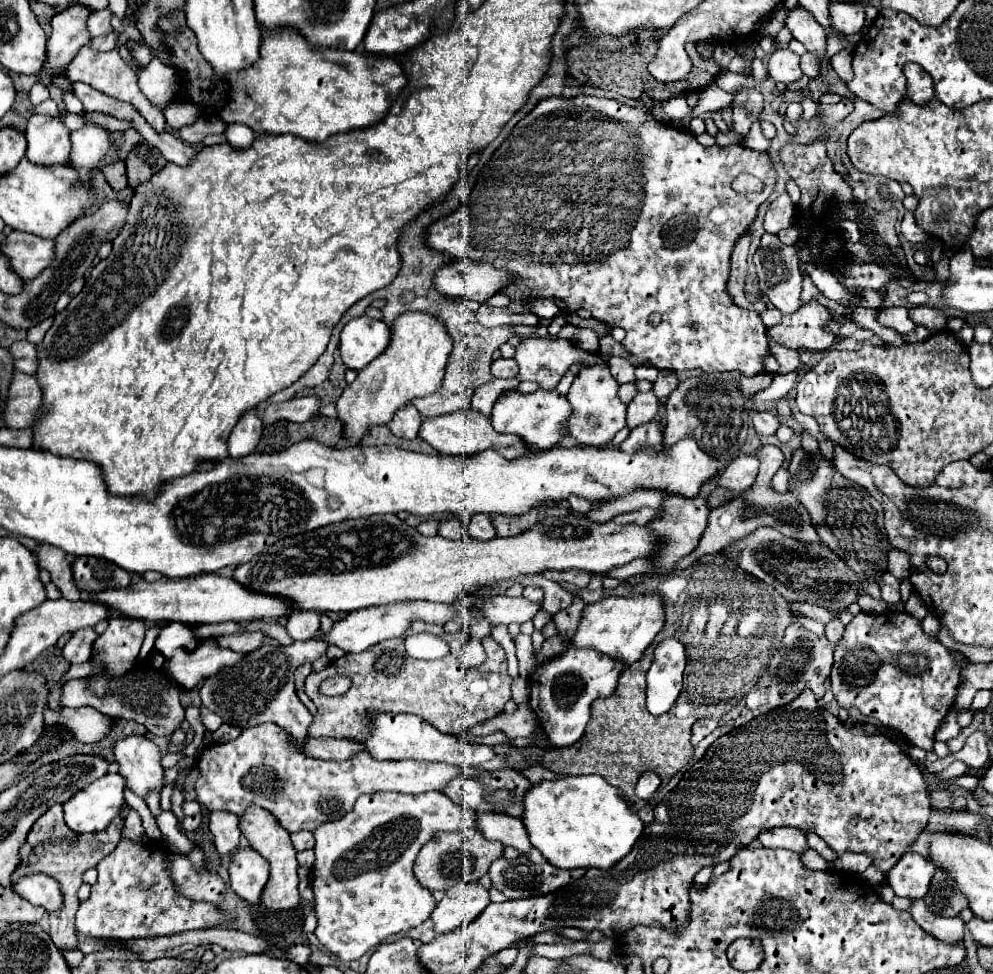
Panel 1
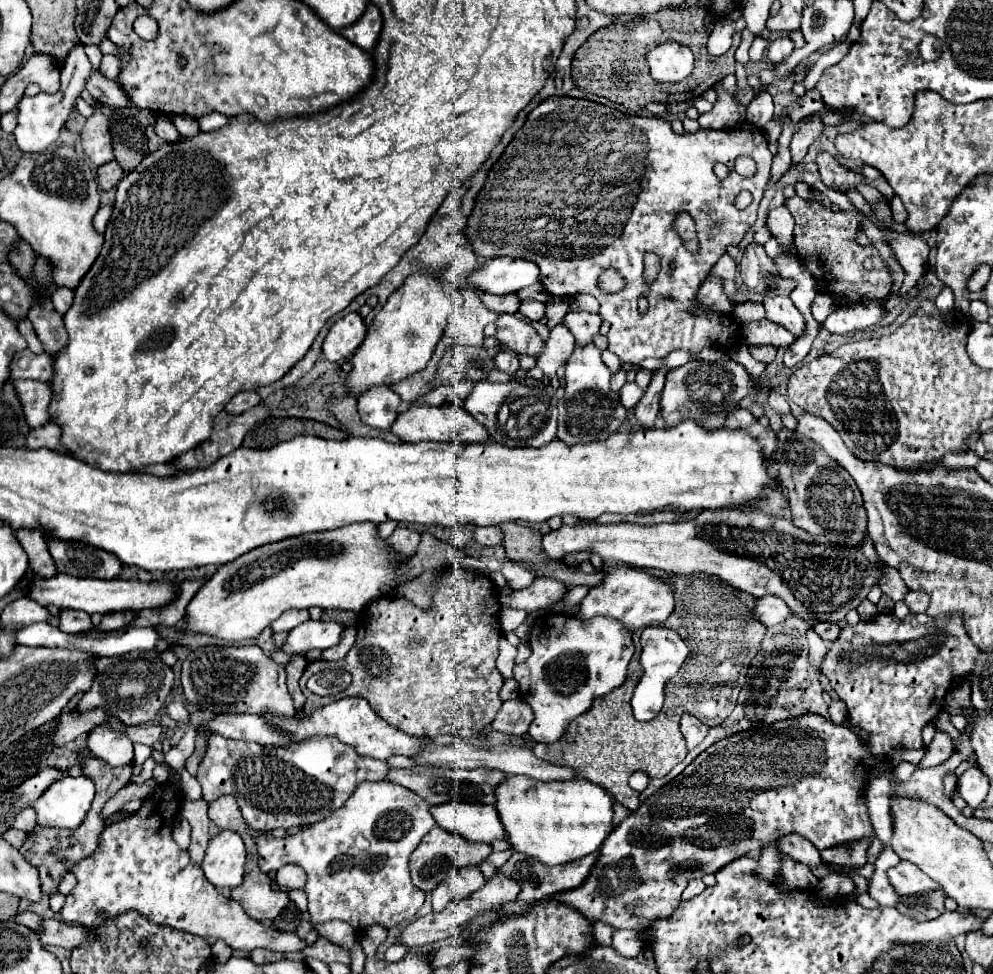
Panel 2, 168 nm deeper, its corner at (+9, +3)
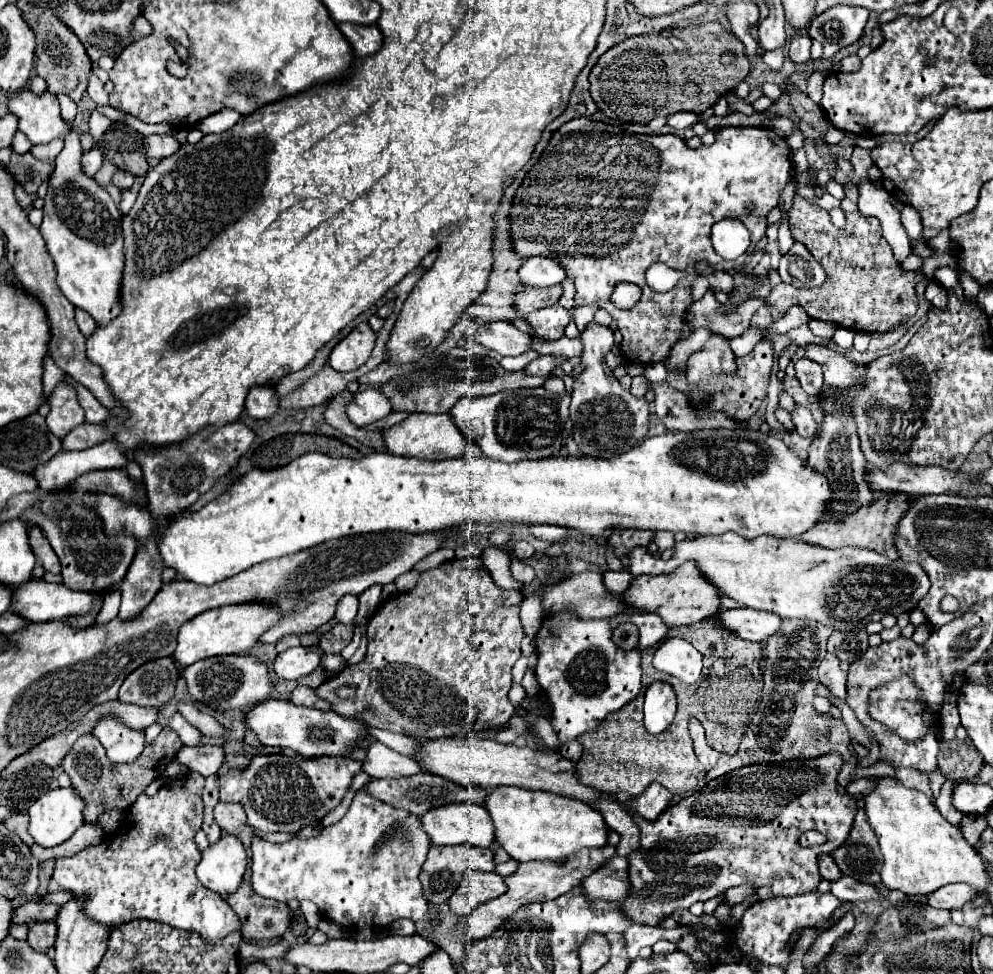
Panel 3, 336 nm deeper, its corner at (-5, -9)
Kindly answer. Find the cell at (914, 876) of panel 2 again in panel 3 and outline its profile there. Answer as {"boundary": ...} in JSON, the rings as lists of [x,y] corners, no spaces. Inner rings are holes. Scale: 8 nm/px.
{"boundary":[[[950,884],[942,886],[942,890],[934,890],[934,894],[926,896],[926,904],[932,908],[946,908],[946,910],[960,910],[976,896],[976,890],[966,884]]]}

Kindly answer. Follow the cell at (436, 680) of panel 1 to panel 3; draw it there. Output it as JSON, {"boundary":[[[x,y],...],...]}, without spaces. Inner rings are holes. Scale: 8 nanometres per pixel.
{"boundary":[[[480,558],[444,562],[438,568],[424,572],[412,592],[392,596],[376,610],[368,624],[366,658],[322,682],[316,688],[316,694],[330,702],[330,692],[334,688],[354,684],[358,686],[354,698],[346,702],[330,702],[334,712],[360,718],[372,728],[420,740],[454,738],[462,734],[462,728],[472,730],[474,734],[500,730],[514,714],[514,706],[506,696],[512,686],[510,670],[522,656],[520,642],[524,632],[518,618],[520,604],[522,594],[496,586]]]}

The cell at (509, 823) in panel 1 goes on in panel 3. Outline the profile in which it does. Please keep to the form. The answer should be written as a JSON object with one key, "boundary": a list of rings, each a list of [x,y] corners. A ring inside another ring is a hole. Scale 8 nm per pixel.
{"boundary":[[[450,804],[426,812],[422,826],[428,832],[432,844],[472,844],[478,848],[490,848],[494,844],[494,824],[484,806],[476,804]]]}

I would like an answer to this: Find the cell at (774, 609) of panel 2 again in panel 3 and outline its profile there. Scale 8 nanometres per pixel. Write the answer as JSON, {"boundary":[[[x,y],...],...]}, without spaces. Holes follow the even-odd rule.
{"boundary":[[[750,608],[722,610],[718,616],[726,628],[740,634],[744,640],[752,640],[760,644],[768,642],[768,638],[774,636],[782,624],[782,618],[778,618],[778,614],[750,610]]]}

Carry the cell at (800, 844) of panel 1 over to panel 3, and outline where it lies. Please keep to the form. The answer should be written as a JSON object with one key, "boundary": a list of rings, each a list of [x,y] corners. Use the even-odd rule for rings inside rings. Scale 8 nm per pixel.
{"boundary":[[[830,854],[818,856],[818,870],[820,870],[822,878],[826,878],[826,880],[838,880],[842,876],[842,872],[838,870],[838,866]]]}

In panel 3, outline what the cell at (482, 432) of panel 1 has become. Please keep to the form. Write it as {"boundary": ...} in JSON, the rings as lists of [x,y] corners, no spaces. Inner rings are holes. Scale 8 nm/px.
{"boundary":[[[412,413],[404,422],[388,428],[382,432],[384,444],[390,454],[396,456],[414,456],[414,458],[426,458],[426,460],[438,460],[438,458],[458,458],[464,456],[470,448],[470,440],[454,426],[454,420],[448,413]]]}

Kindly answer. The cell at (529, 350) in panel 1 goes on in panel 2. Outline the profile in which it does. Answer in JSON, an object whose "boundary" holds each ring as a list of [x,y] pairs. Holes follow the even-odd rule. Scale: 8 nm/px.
{"boundary":[[[512,314],[498,316],[494,336],[502,346],[528,356],[538,356],[538,352],[544,346],[544,340],[536,334],[536,330],[528,322]]]}

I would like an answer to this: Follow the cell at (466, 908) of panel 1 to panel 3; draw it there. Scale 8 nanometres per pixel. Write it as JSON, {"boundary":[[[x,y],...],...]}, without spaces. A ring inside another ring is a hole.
{"boundary":[[[466,872],[462,884],[450,898],[450,910],[456,916],[466,916],[480,904],[498,898],[506,892],[504,878],[496,872]]]}

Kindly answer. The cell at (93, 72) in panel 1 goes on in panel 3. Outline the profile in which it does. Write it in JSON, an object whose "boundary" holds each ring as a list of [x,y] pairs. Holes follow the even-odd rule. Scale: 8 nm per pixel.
{"boundary":[[[90,76],[90,84],[88,84],[88,94],[90,98],[98,104],[98,106],[108,106],[108,92],[104,90],[104,84],[96,78],[96,76]]]}

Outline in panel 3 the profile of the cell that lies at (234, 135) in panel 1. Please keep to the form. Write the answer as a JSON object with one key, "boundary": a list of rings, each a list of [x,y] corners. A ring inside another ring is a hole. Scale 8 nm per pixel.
{"boundary":[[[220,110],[212,116],[208,116],[206,120],[198,122],[198,130],[202,130],[204,134],[222,134],[226,130],[230,130],[236,122],[238,122],[240,114],[234,110]]]}

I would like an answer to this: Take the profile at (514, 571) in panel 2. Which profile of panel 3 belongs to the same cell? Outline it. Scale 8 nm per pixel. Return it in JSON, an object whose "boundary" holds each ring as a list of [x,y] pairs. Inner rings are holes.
{"boundary":[[[515,560],[510,564],[510,570],[512,570],[512,576],[522,582],[522,584],[532,584],[536,580],[536,572],[532,566],[524,564],[524,562],[518,562]]]}

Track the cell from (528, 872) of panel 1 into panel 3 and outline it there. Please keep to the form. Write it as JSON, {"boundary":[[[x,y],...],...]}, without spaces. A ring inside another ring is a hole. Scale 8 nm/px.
{"boundary":[[[614,854],[608,864],[582,878],[578,888],[592,900],[622,900],[628,894],[628,860]]]}

